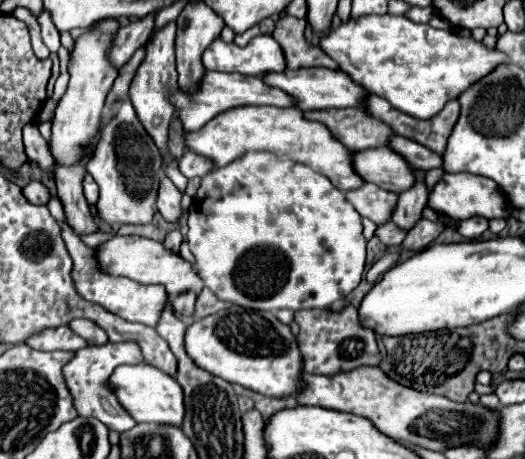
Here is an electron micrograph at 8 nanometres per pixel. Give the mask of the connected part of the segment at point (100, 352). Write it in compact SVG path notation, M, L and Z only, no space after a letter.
M104 344L104 346L88 346L76 352L74 360L68 362L68 366L64 368L64 378L66 384L74 396L76 402L76 410L80 416L94 416L98 418L102 424L108 426L108 430L116 430L116 432L124 432L130 426L134 426L136 422L128 420L128 412L124 412L124 408L120 408L120 402L116 402L116 396L110 392L110 388L106 386L108 376L114 372L116 366L120 364L136 364L142 362L142 354L140 348L136 344Z

